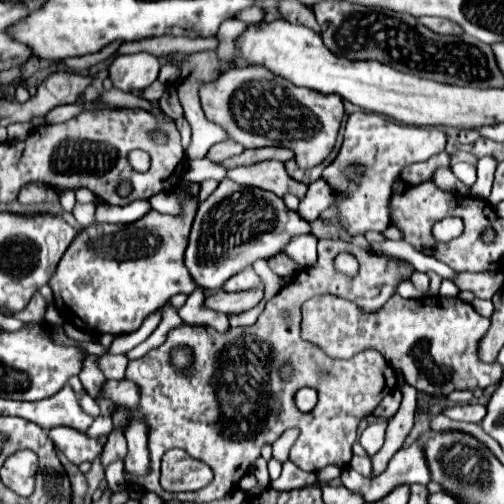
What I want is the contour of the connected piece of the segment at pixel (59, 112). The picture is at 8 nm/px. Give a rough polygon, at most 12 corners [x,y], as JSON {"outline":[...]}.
{"outline":[[78,102],[58,106],[46,114],[48,124],[58,124],[78,116]]}

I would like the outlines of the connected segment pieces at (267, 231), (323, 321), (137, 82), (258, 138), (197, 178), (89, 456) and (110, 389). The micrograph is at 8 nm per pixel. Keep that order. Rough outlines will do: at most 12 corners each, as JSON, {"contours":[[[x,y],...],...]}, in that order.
{"contours":[[[224,178],[198,206],[184,262],[218,290],[310,232],[268,190]],[[460,298],[302,304],[330,358],[378,350],[428,396],[498,384],[490,320]],[[138,52],[108,66],[114,88],[134,92],[158,78],[160,60]],[[264,66],[202,84],[206,116],[244,148],[284,146],[302,170],[334,150],[344,118]],[[208,158],[188,160],[184,178],[222,180],[226,170]],[[52,428],[50,438],[74,464],[102,452],[96,438],[72,428]],[[106,380],[102,396],[117,406],[136,406],[130,380]]]}

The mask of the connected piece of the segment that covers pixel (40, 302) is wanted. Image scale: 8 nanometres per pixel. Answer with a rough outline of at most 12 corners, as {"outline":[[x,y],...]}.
{"outline":[[36,292],[16,318],[46,322],[46,300]]}

